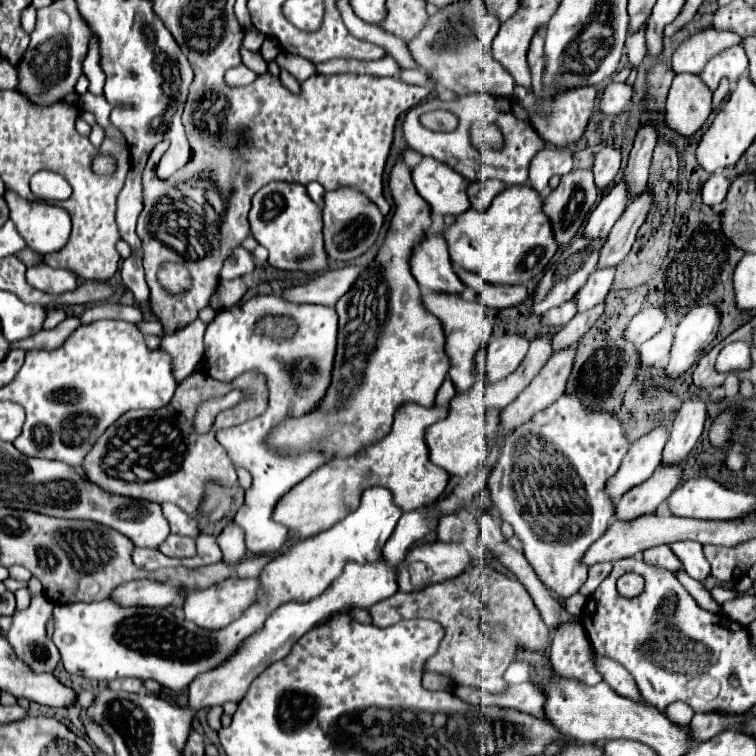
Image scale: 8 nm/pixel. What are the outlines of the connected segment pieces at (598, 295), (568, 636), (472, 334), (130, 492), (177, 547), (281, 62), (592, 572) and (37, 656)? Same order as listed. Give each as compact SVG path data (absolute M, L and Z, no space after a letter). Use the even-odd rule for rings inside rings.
M598 268L598 270L592 272L592 276L584 284L584 288L580 288L580 292L574 296L578 312L590 310L596 304L604 302L606 294L608 294L608 290L612 286L614 272L616 272L616 268Z
M580 622L564 624L556 630L556 644L552 644L550 662L554 670L566 678L576 678L584 684L602 682L594 666L594 652Z
M436 292L422 294L422 304L440 320L446 336L446 352L450 358L448 374L454 386L460 392L466 392L468 388L472 388L472 384L480 380L480 376L476 374L476 354L484 348L484 344L488 344L492 334L492 324L484 314L484 304L480 304L480 300L464 300L462 296L436 296Z
M202 372L190 374L184 382L178 384L172 400L164 408L128 410L116 420L116 424L108 426L108 430L96 440L94 448L88 452L88 458L84 458L82 468L88 480L118 496L128 496L136 500L140 498L158 504L172 502L194 518L198 514L198 504L202 502L206 482L232 486L238 480L236 470L224 448L214 438L214 432L200 436L192 430L194 412L202 400L208 400L212 396L224 396L236 386L244 386L244 390L250 388L254 396L232 410L220 412L212 426L214 432L224 426L242 424L250 418L260 416L268 406L268 386L258 376L244 374L238 378L238 384L236 380L232 384L224 384Z
M170 534L168 540L164 540L164 546L160 546L160 552L172 558L190 558L196 554L196 540L190 536Z
M280 52L276 56L276 62L280 68L288 70L298 82L304 82L306 78L310 78L314 74L314 64L302 56L294 56L294 54L286 54L286 52Z
M602 562L602 564L596 564L596 566L592 566L590 570L588 570L588 580L584 582L584 586L580 588L580 592L584 594L584 596L592 596L592 592L600 586L600 582L610 574L610 570L612 570L612 564L608 564L608 562Z
M32 596L32 604L14 614L12 628L6 634L16 656L34 672L54 672L60 662L58 648L46 636L46 622L52 608L54 604L46 596Z

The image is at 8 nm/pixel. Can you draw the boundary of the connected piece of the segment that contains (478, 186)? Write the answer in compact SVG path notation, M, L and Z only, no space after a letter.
M478 180L478 182L472 182L466 192L468 192L468 200L472 208L478 212L486 212L494 196L500 194L502 190L504 190L504 184L500 180L486 180L486 182Z

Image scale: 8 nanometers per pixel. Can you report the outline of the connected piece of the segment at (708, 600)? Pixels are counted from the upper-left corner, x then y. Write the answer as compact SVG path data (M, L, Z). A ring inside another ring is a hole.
M678 570L678 572L676 572L676 578L688 588L688 592L694 596L694 600L696 600L702 608L706 608L706 610L710 610L710 612L722 612L722 610L720 610L720 604L716 604L716 602L712 600L710 592L708 592L700 582L696 582L694 578L690 578L684 570Z

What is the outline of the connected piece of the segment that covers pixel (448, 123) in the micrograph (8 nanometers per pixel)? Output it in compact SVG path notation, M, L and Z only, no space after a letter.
M442 108L426 110L426 113L421 114L420 122L422 126L434 132L451 132L458 126L458 118L450 110Z

